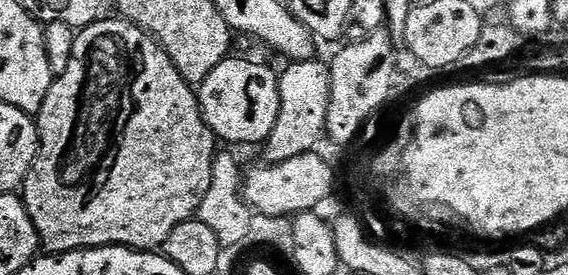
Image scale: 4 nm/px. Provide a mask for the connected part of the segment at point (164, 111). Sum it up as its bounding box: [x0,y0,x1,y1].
[23,18,215,254]

